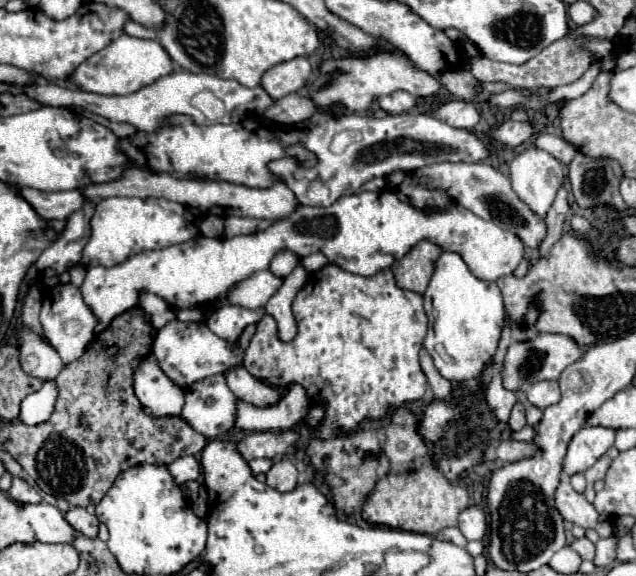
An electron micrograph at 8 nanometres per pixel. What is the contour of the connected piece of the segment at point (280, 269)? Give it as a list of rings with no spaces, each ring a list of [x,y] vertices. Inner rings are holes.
[[[279,252],[273,260],[271,260],[271,266],[269,266],[269,270],[275,274],[275,276],[279,276],[279,278],[285,278],[287,274],[291,274],[291,270],[297,266],[297,262],[299,262],[299,258],[293,254],[293,252]]]

